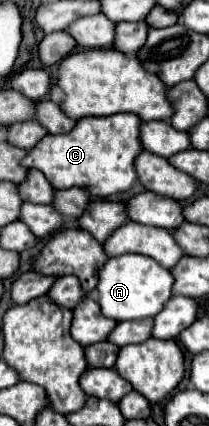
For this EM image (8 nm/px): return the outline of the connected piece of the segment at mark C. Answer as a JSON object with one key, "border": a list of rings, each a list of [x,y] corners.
{"border":[[[117,114],[105,118],[81,118],[75,122],[73,132],[67,134],[47,134],[33,146],[21,160],[25,168],[37,168],[45,174],[53,188],[83,188],[91,196],[111,196],[115,192],[125,192],[137,180],[133,168],[135,156],[141,152],[141,142],[137,128],[141,126],[139,116]]]}

